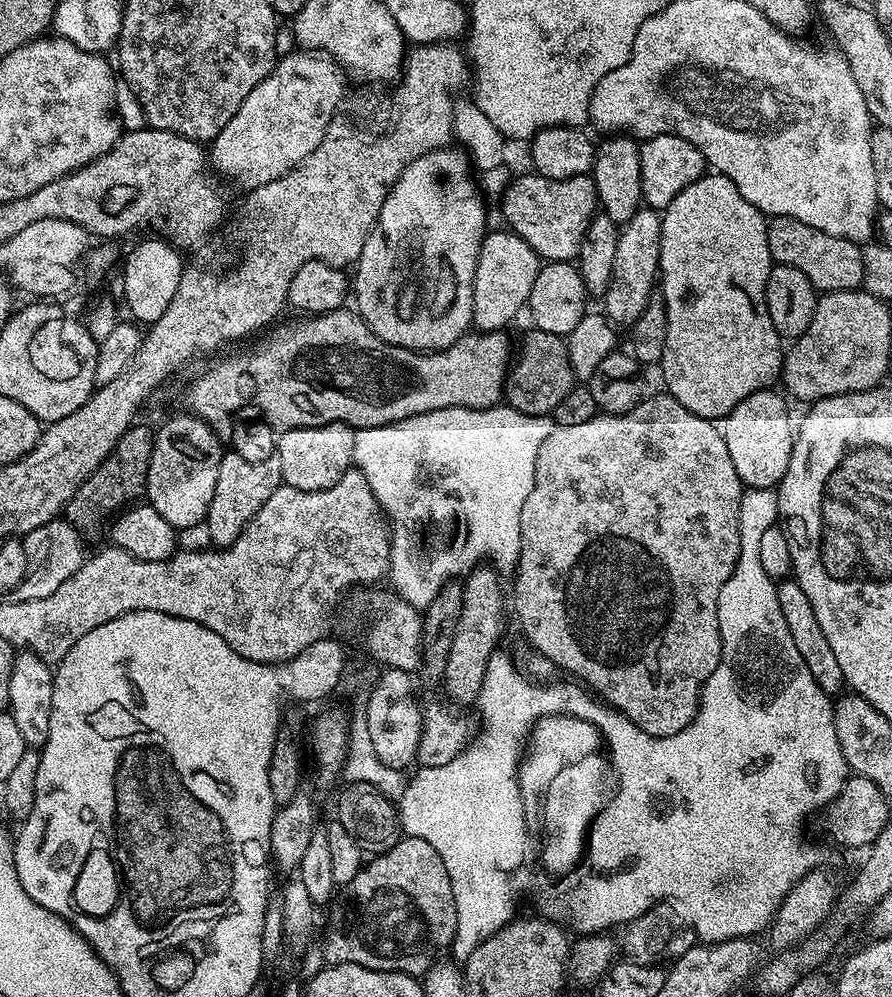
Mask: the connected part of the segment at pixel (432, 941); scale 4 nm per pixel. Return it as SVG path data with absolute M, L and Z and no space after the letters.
M401 835L393 848L373 855L361 867L351 882L350 891L352 901L348 904L348 913L341 918L340 928L329 934L328 946L322 950L328 964L357 964L363 968L423 978L437 963L439 956L436 955L443 948L453 947L458 926L454 890L450 874L446 874L446 862L442 862L438 850L434 850L426 838Z

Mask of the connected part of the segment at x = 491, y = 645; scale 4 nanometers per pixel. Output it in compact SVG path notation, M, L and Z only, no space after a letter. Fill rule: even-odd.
M476 566L463 579L462 614L454 630L448 661L444 667L442 685L451 703L456 706L475 705L480 699L486 666L497 651L500 635L504 632L504 592L500 589L501 573L492 566Z

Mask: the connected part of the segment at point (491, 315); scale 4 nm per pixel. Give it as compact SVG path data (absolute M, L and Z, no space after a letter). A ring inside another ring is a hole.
M489 231L480 244L472 291L473 325L483 332L501 331L527 305L530 289L537 278L541 260L525 240L510 231Z

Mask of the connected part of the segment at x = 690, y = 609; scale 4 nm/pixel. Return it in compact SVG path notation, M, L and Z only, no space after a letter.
M667 394L650 396L641 399L640 404L634 406L634 410L630 410L621 416L598 414L594 418L590 418L590 422L582 422L579 426L555 426L550 434L546 434L546 442L542 442L541 448L538 449L538 462L534 464L534 490L530 490L530 498L526 498L520 515L522 542L520 543L520 562L518 565L520 577L516 580L516 620L520 623L525 638L536 647L533 649L539 655L545 656L557 669L561 668L562 671L577 676L577 678L572 678L591 689L601 701L611 705L619 715L624 716L630 722L634 722L634 726L638 726L641 732L645 732L647 736L673 736L682 730L686 730L686 726L690 726L690 722L696 718L696 711L700 708L700 692L704 688L704 683L710 678L710 674L714 674L714 670L720 661L722 634L718 630L718 614L716 613L718 610L718 594L722 590L722 586L726 586L730 574L734 574L734 566L738 562L738 554L740 553L740 503L746 488L741 483L738 472L734 468L733 459L730 458L730 453L724 441L723 431L713 421L686 410L686 406L682 406L682 402L678 402L674 397Z

